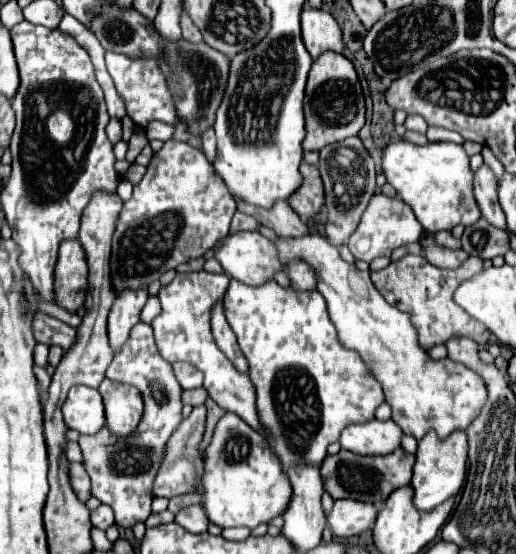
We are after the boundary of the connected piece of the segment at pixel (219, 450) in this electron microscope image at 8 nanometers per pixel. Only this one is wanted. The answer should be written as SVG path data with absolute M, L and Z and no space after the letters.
M226 413L214 429L212 443L206 447L202 485L206 515L218 527L254 529L262 523L268 525L286 511L292 491L288 475L282 475L282 463L270 451L266 437L234 413Z

